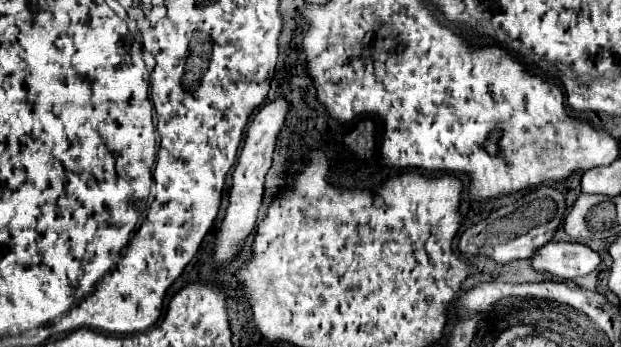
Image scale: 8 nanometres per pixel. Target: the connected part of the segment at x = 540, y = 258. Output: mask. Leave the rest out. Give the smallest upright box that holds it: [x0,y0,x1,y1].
[533,240,599,278]

